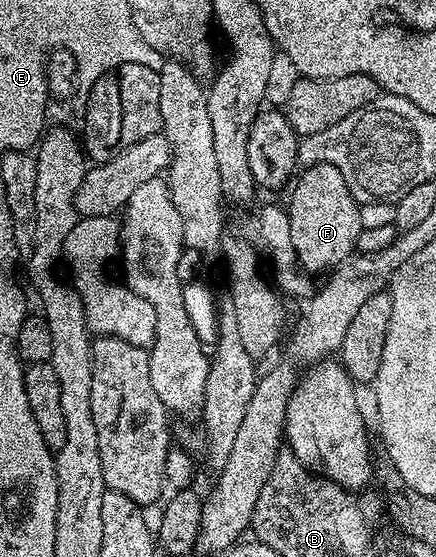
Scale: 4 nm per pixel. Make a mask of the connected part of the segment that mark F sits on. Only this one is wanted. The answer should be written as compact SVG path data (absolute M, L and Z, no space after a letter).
M327 161L305 166L297 174L293 185L288 212L290 239L298 253L298 264L310 273L325 274L343 261L349 261L356 250L357 236L363 228L360 223L360 201L354 198L357 196L352 192L344 175L340 175L338 168Z

